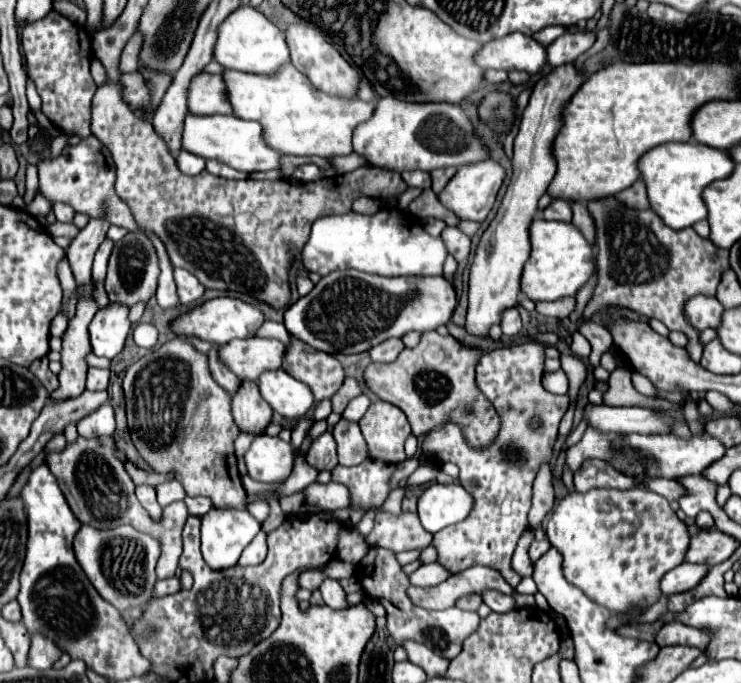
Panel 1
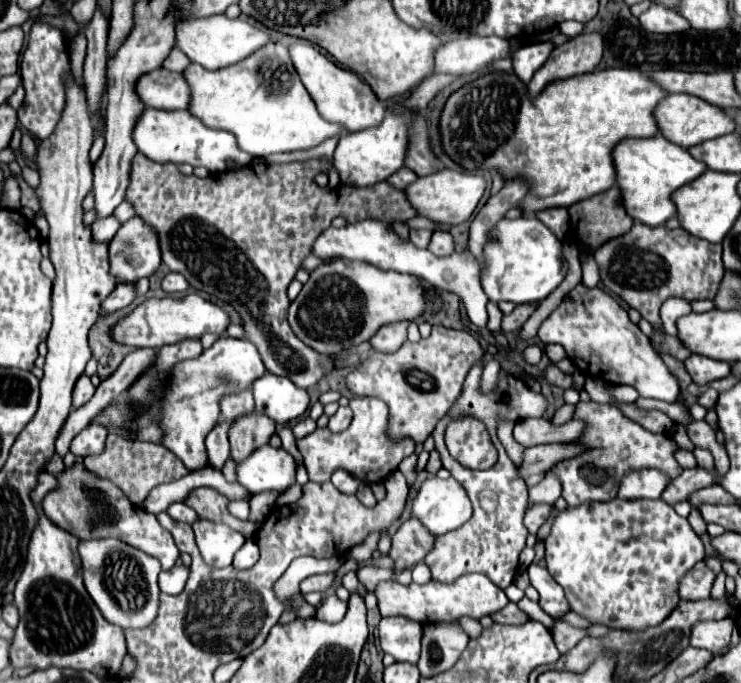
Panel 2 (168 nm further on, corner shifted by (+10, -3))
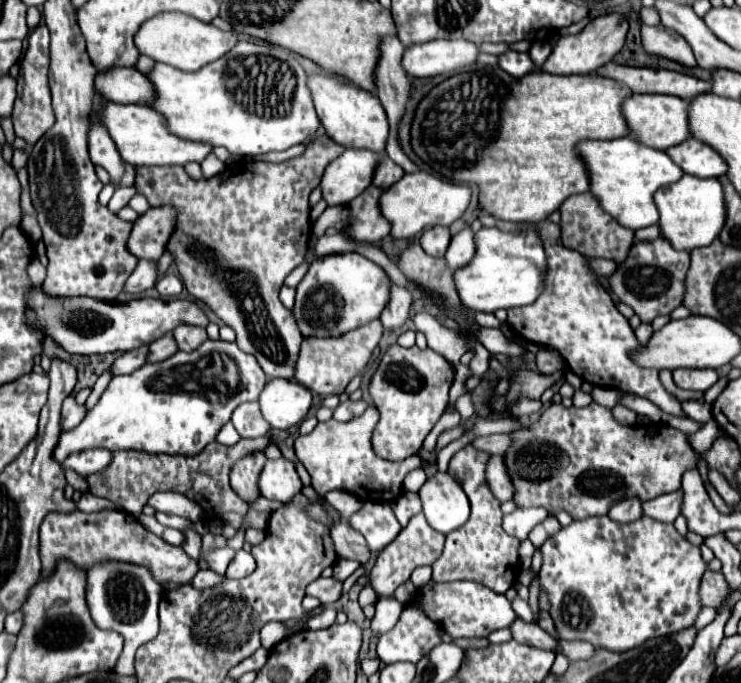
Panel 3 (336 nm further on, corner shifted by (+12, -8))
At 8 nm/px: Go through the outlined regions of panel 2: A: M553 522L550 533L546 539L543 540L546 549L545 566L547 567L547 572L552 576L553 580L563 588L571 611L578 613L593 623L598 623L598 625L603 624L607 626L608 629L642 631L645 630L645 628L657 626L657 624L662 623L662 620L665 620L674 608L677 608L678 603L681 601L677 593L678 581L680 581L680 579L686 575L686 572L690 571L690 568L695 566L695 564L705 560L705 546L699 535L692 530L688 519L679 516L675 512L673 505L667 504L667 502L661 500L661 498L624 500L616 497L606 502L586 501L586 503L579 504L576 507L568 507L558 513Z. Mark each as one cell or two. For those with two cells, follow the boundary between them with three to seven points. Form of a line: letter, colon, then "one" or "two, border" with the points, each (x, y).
A: one

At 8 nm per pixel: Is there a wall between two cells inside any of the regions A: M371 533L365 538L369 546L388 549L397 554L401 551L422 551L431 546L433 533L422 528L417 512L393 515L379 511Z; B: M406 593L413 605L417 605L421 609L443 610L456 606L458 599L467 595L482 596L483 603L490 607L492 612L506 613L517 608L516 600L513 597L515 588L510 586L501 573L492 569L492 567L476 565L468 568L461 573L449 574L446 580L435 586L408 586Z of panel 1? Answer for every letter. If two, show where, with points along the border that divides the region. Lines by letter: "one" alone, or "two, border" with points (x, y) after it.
A: one
B: two, border (482, 596), (486, 591), (499, 591), (512, 596)

